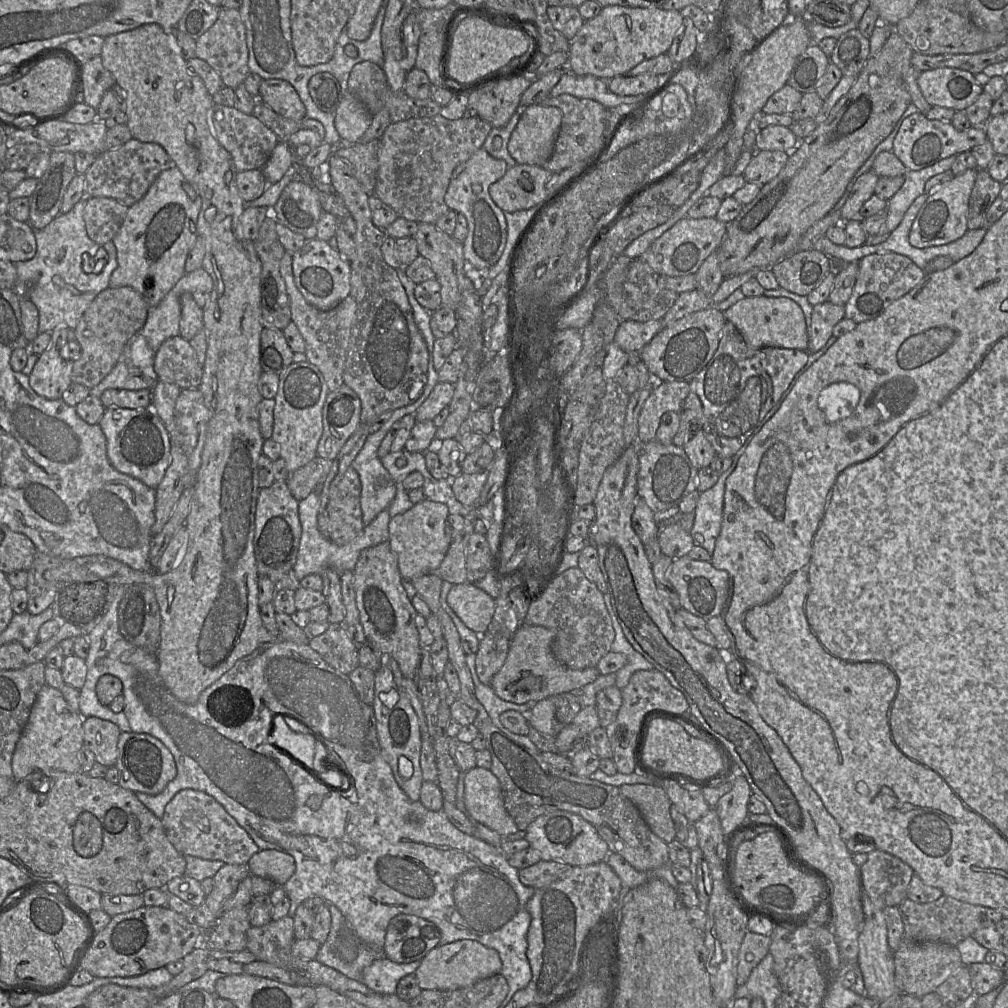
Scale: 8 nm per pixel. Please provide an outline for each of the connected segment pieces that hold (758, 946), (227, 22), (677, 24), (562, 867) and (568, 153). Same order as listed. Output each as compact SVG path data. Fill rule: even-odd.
M748 931L743 939L737 963L737 985L743 985L752 970L769 953L771 938L768 935Z
M220 8L216 22L196 40L196 57L205 60L221 76L224 84L232 89L242 84L250 73L246 27L239 9Z
M608 5L595 17L585 20L572 40L568 50L567 70L575 75L593 75L605 81L624 75L640 62L666 54L683 23L678 10L666 10L660 7L627 7Z
M540 860L534 865L519 870L518 875L522 884L539 889L561 879L571 867L563 862Z
M549 94L541 103L537 104L557 107L562 112L560 131L555 141L553 153L544 163L543 168L552 173L559 172L578 161L589 160L597 152L602 144L607 124L607 108L595 100L577 98L570 94L561 94L556 97Z

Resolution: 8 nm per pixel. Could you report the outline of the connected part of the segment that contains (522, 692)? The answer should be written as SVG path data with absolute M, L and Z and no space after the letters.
M523 624L515 632L509 640L506 660L490 683L499 698L516 704L540 701L561 693L578 691L599 676L596 667L571 669L559 663L552 653L553 639L554 631L543 626Z

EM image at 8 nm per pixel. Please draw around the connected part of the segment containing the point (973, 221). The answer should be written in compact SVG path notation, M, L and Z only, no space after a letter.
M977 169L968 203L967 227L969 230L983 228L985 213L999 195L1001 187L1002 183L994 180L987 170Z

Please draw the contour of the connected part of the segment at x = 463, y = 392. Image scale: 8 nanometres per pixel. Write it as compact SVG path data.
M461 377L455 384L455 392L448 406L449 414L444 423L437 428L436 439L444 440L457 437L461 424L475 408L472 399L472 383Z

